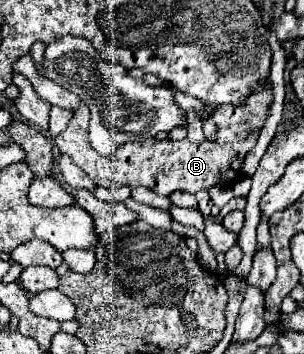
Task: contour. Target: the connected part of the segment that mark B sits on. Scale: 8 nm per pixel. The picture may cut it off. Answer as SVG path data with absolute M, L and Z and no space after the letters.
M267 81L265 87L255 89L255 93L245 101L245 105L225 105L211 111L211 117L217 125L217 143L205 141L201 145L193 145L189 141L169 141L169 139L145 139L141 143L127 143L119 145L117 151L111 157L105 157L97 153L89 139L87 139L87 125L89 125L89 109L87 105L81 105L77 111L73 111L73 119L67 125L67 129L55 137L55 145L61 149L61 153L69 155L77 167L81 167L99 187L149 187L157 195L169 195L173 191L189 191L197 193L205 187L215 187L221 183L231 183L239 179L241 163L247 155L247 151L253 149L257 135L249 137L245 129L261 129L265 125L267 107L271 103L271 83Z

